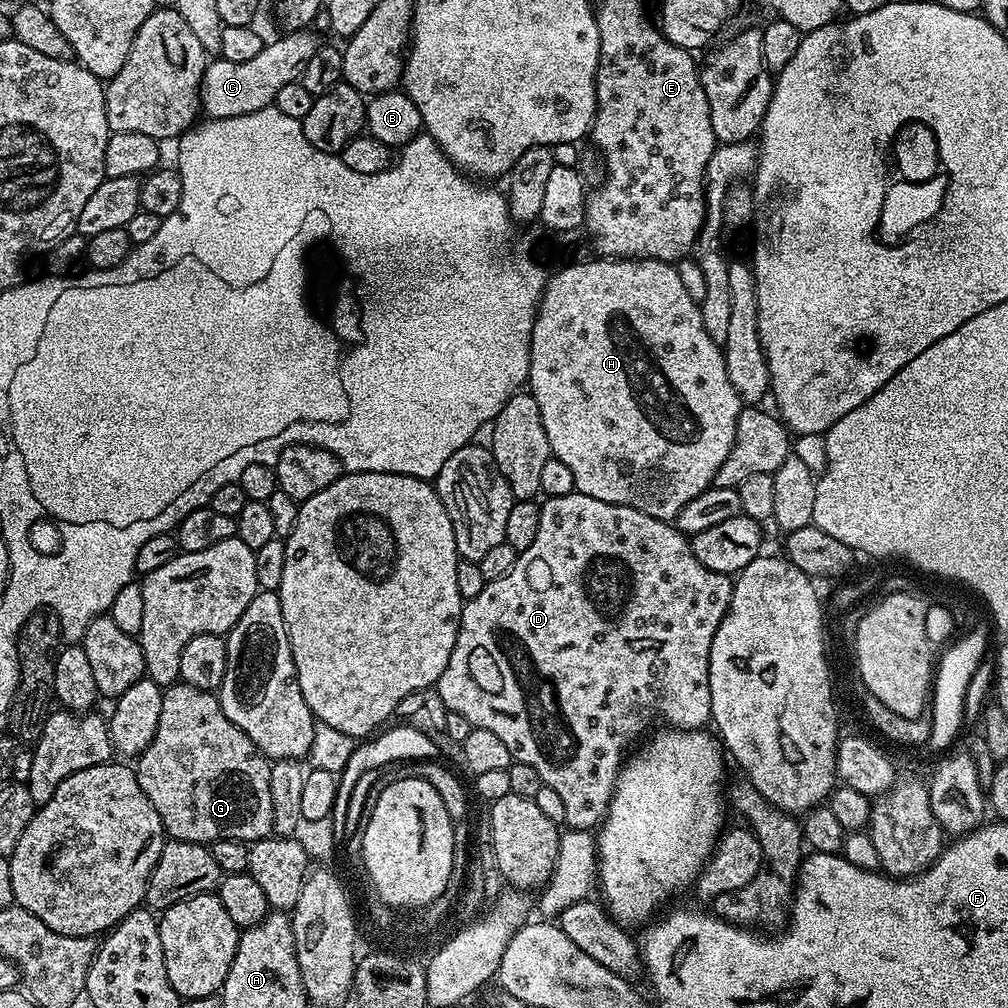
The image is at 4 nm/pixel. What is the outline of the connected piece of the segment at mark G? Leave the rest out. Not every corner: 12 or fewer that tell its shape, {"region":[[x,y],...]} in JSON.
{"region":[[164,688],[134,764],[173,840],[273,835],[268,757],[216,692]]}

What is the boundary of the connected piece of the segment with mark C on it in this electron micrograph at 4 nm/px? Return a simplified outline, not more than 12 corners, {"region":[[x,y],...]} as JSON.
{"region":[[312,30],[269,39],[247,62],[209,63],[200,83],[208,120],[269,107],[299,81]]}

